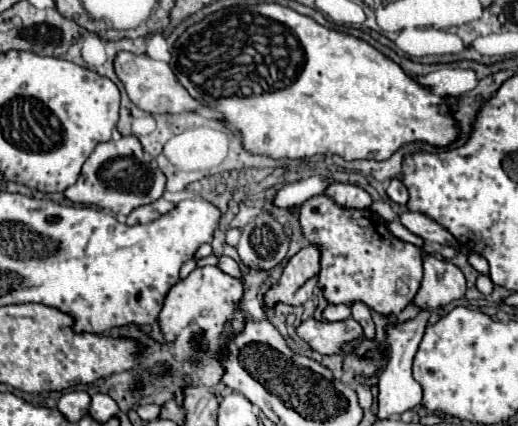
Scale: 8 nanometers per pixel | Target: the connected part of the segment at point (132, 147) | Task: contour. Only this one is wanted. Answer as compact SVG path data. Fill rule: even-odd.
M121 136L121 140L101 142L95 146L93 154L81 168L79 180L65 190L65 196L75 204L111 208L115 214L127 216L133 208L141 204L151 204L161 198L165 190L165 174L161 170L153 170L145 162L145 152L141 148L139 138Z

